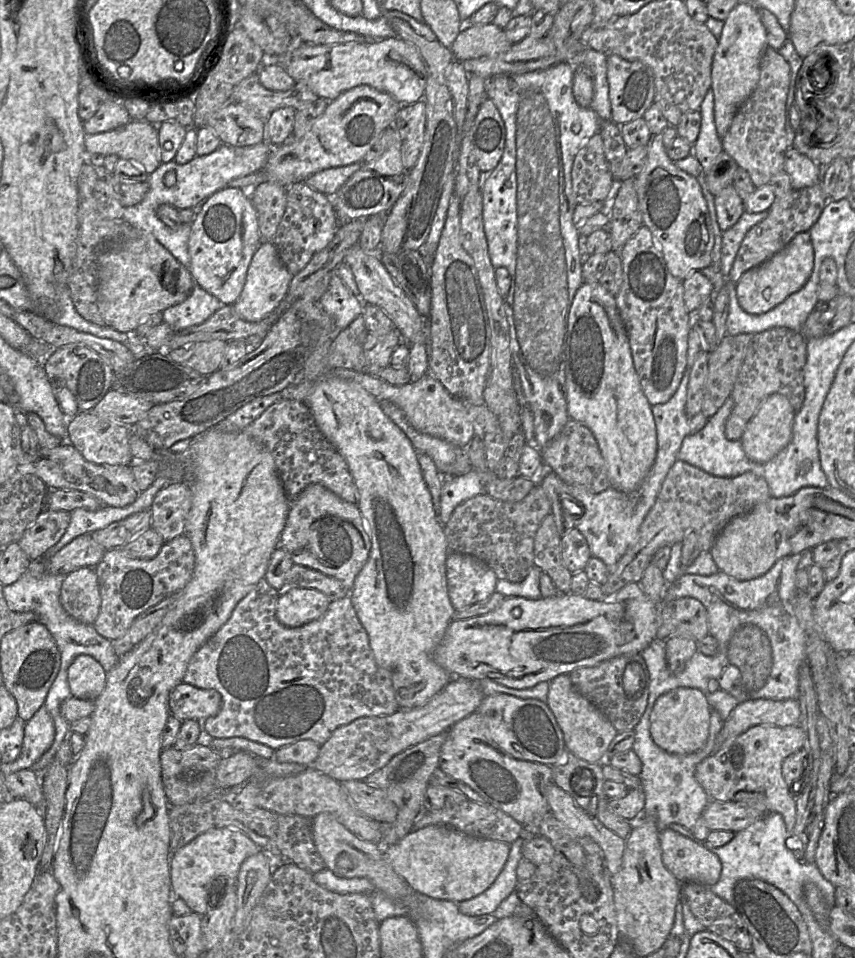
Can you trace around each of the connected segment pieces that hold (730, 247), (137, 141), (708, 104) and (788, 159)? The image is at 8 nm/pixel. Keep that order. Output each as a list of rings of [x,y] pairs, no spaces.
[[[768,211],[759,213],[744,212],[740,219],[722,233],[721,273],[727,277],[731,271],[737,252],[747,232],[765,219]]]
[[[132,120],[108,132],[86,135],[85,150],[87,154],[114,154],[131,160],[148,175],[162,163],[158,127],[146,121]]]
[[[710,88],[700,106],[701,126],[697,140],[691,147],[691,154],[701,164],[703,175],[709,171],[716,157],[723,151],[722,141],[717,133],[714,119],[714,93]]]
[[[788,148],[785,153],[785,172],[789,175],[794,189],[810,187],[821,180],[822,167],[799,153]]]

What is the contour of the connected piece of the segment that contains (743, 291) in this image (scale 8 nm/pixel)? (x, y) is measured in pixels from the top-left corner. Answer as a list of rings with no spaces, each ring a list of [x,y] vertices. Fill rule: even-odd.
[[[810,233],[797,234],[790,243],[765,263],[746,271],[735,284],[738,303],[749,314],[763,314],[800,290],[814,267],[814,249]]]

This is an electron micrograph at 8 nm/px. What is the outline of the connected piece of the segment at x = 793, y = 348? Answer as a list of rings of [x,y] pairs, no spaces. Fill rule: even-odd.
[[[773,327],[753,334],[731,392],[733,408],[725,424],[726,438],[740,440],[748,421],[772,394],[785,396],[795,411],[800,410],[805,398],[803,368],[806,359],[807,339],[800,330]]]

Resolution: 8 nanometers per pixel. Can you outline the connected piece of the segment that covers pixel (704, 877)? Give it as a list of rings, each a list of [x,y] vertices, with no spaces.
[[[671,828],[659,833],[659,842],[663,864],[680,883],[697,882],[710,886],[718,881],[721,861],[703,844]]]

